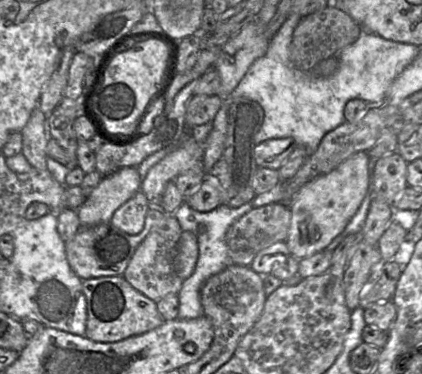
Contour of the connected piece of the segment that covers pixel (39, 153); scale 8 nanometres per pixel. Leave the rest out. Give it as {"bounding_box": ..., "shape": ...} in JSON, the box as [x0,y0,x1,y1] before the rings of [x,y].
{"bounding_box":[21,107,52,170],"shape":[[[38,107],[33,110],[21,133],[22,154],[33,168],[46,170],[46,145],[52,137],[48,131],[48,118]]]}

